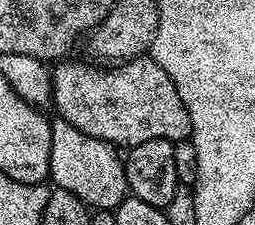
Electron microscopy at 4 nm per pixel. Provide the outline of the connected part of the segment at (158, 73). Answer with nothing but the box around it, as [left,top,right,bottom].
[51,55,190,150]

